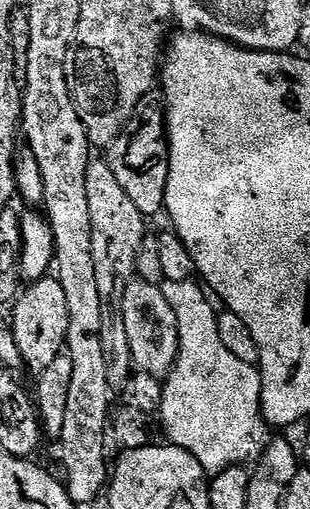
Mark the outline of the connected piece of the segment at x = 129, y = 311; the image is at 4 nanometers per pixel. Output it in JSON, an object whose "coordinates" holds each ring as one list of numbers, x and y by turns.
{"coordinates":[[135,277,128,288,124,288,122,311,135,367,161,380,169,378,180,348,180,332,176,328,176,312,172,312,172,304,164,300,161,286,148,284,143,278]]}

